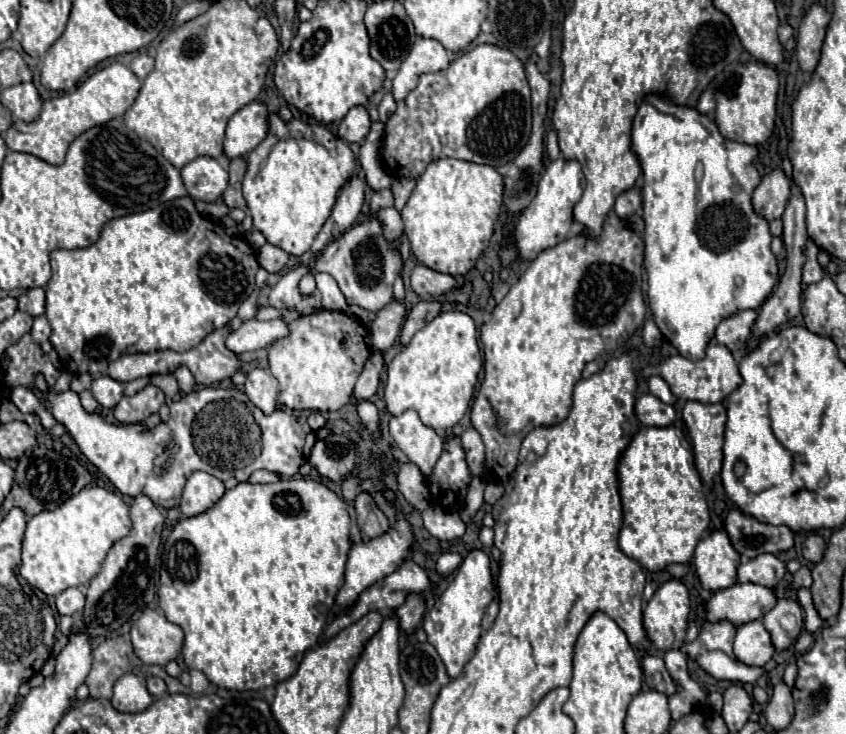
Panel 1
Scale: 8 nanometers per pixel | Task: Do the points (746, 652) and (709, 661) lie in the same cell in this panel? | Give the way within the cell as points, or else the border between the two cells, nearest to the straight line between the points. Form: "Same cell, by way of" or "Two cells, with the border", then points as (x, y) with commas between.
Two cells, with the border (735, 657), (735, 659), (740, 660), (740, 662), (743, 662), (748, 666), (766, 668)

